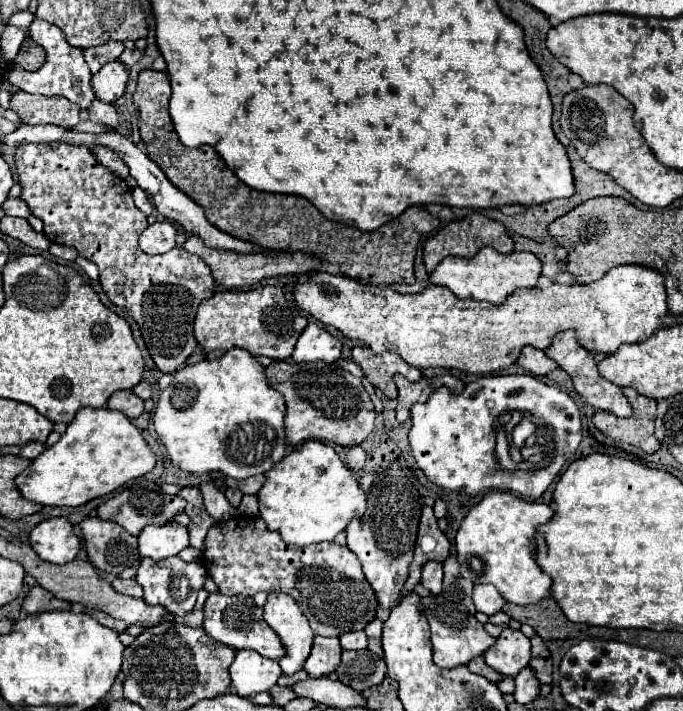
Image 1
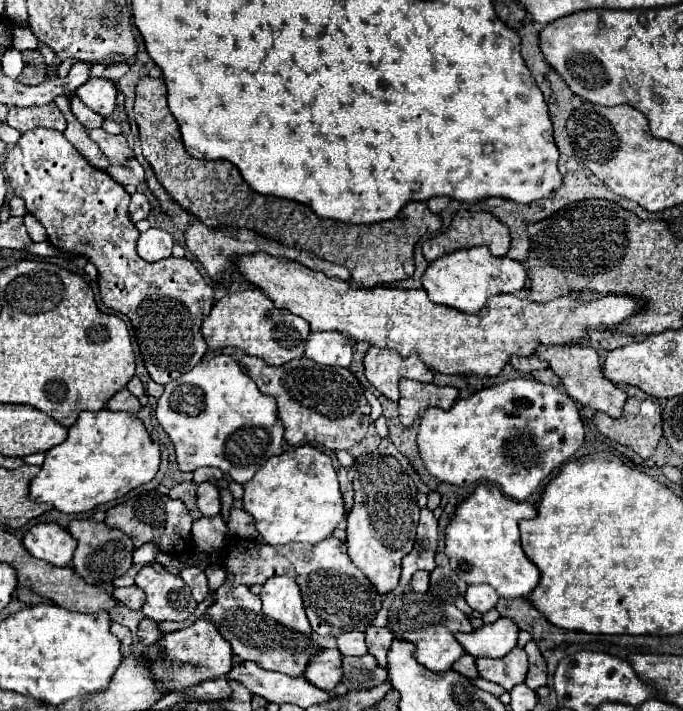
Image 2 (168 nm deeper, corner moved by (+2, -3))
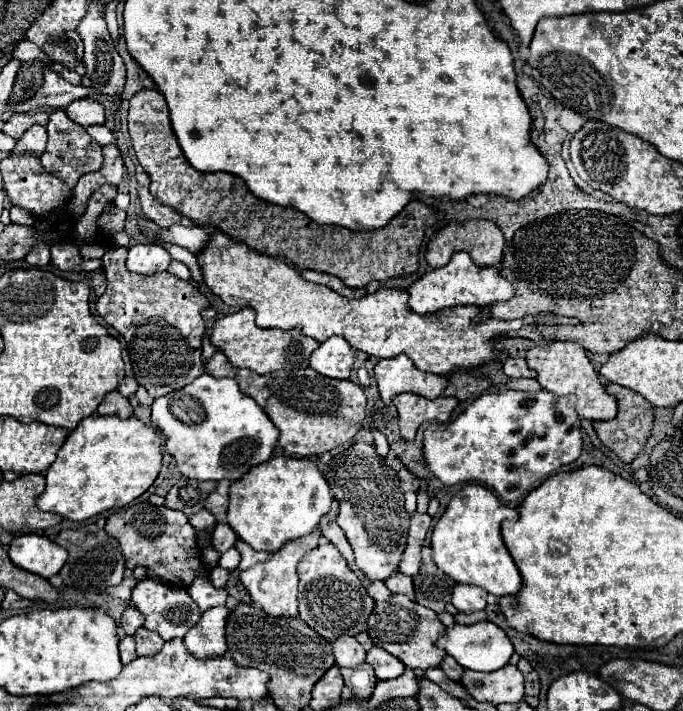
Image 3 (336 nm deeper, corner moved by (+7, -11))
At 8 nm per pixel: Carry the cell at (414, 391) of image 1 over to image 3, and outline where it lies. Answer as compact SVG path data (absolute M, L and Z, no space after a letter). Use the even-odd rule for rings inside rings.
M399 394L393 398L393 406L399 414L399 428L407 440L415 440L417 428L423 422L447 422L451 418L453 408L457 406L457 398L439 396L435 400L427 400L415 394Z

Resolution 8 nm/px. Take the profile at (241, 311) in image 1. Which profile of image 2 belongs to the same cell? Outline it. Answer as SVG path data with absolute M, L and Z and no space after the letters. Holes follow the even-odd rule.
M246 290L218 300L204 318L200 332L210 352L224 346L234 346L244 350L248 356L266 360L272 366L282 366L292 358L302 358L304 340L310 334L310 326L300 316L294 316L288 310L278 310L264 292Z

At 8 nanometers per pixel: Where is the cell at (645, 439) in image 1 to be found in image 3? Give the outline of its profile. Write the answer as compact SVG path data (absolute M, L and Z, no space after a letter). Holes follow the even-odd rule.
M607 384L605 386L609 394L613 394L617 398L617 406L619 406L619 412L613 420L609 422L593 422L593 428L599 436L599 440L609 448L613 450L623 462L631 462L643 448L647 436L649 436L649 430L653 426L653 406L643 398L639 396L637 392L631 392L619 384Z

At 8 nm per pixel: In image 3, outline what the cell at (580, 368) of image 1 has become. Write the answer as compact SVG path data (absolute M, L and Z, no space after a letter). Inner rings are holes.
M551 342L547 346L533 346L527 350L525 360L531 370L537 372L537 382L543 390L553 392L557 396L573 394L577 398L575 410L581 418L587 420L611 420L617 414L617 400L605 392L601 386L597 372L587 358L587 352L575 342Z

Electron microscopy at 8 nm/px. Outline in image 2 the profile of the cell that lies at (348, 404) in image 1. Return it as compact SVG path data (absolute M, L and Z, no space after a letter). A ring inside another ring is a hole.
M242 356L238 362L240 362L240 368L256 382L256 386L262 394L276 398L278 416L286 428L284 440L290 446L320 444L328 450L348 450L366 436L368 426L370 426L370 406L364 398L364 388L360 386L360 382L352 376L352 372L348 368L326 368L308 358L290 360L282 366L270 366L256 356Z

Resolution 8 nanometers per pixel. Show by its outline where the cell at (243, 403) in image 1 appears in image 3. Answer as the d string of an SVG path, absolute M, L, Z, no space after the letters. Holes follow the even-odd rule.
M201 374L197 380L181 390L157 398L151 406L151 426L165 436L165 448L175 458L177 468L183 476L195 480L239 480L249 468L271 458L277 444L279 430L269 416L257 406L257 402L245 396L233 378L213 378Z

